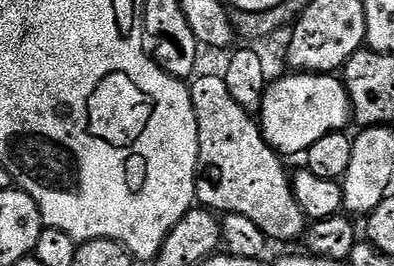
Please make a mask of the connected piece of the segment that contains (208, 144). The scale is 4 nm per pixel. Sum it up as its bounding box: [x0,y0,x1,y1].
[190,74,309,243]

